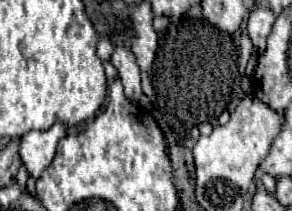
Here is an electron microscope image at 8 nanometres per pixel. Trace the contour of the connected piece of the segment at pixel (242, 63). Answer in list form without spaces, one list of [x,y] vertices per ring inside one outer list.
[[[243,30],[240,40],[240,58],[238,60],[238,74],[240,76],[240,79],[242,79],[245,74],[247,63],[251,58],[252,54],[253,45],[246,32]]]

